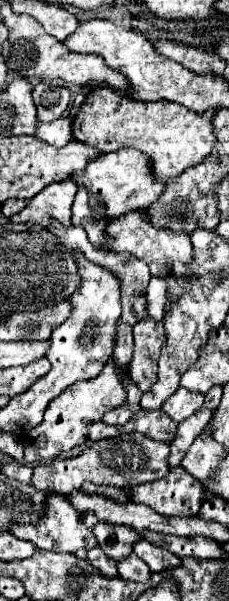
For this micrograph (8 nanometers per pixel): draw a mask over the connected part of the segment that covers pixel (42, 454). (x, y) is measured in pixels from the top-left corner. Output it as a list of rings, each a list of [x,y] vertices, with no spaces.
[[[108,361],[108,365],[98,377],[94,377],[92,381],[76,383],[72,385],[72,389],[60,393],[56,399],[50,401],[44,413],[44,421],[28,433],[28,443],[24,443],[24,461],[32,465],[48,463],[60,457],[62,453],[68,453],[70,449],[86,443],[88,439],[86,427],[90,423],[102,421],[102,415],[108,409],[114,409],[116,405],[122,405],[122,403],[124,403],[124,389],[120,385],[120,375],[116,373],[116,367],[112,365],[112,361]]]

